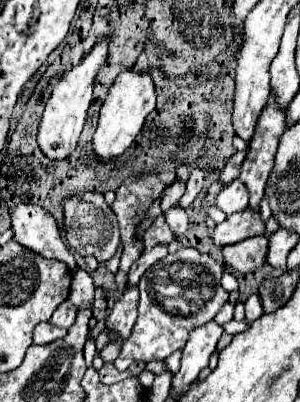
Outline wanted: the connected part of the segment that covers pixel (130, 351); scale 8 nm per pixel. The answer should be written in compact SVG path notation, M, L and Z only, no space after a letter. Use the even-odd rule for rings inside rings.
M182 247L176 253L168 254L166 258L162 260L162 263L166 263L166 266L170 266L175 262L198 264L200 262L212 275L214 279L214 293L212 297L208 297L200 307L198 307L198 313L190 313L190 315L172 315L168 313L158 301L156 297L146 289L144 281L140 285L140 305L138 305L138 319L136 319L136 325L130 333L130 337L126 339L122 351L120 351L120 357L114 361L116 369L118 371L126 371L126 367L130 367L134 361L164 361L166 357L170 357L176 349L182 349L186 345L186 339L188 339L188 333L194 329L194 327L200 327L208 321L214 319L214 315L224 307L224 303L228 301L228 293L220 287L220 280L222 277L222 265L212 259L208 254L201 254L197 249L192 247Z

